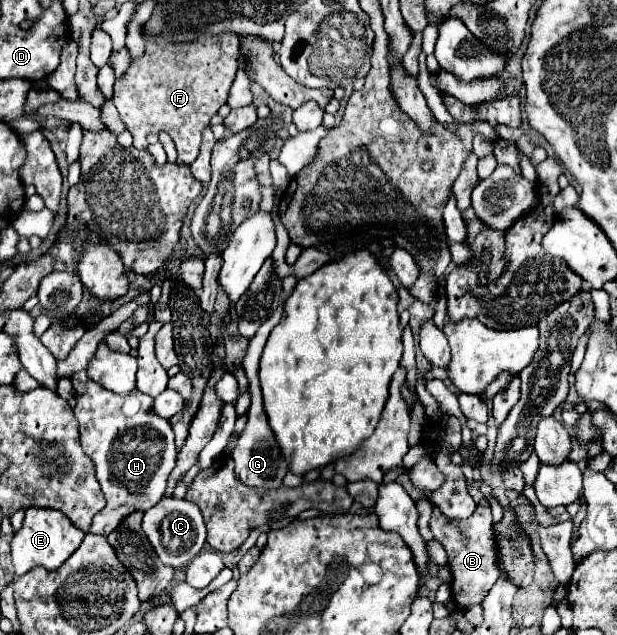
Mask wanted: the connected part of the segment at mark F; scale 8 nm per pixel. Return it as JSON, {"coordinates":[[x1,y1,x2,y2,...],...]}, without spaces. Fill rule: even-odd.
{"coordinates":[[143,35,143,39,147,41,147,51,141,59,131,59,129,71,121,79,117,79,115,91,113,91,113,103,123,123,133,135,135,149,145,149,149,133,165,131,175,141,177,163,191,165,193,159,199,155,203,129,209,125,211,117,219,111,219,107,227,101,235,73,239,69,239,63,237,63,239,37,237,35,203,35,199,43,187,43,183,47,175,47,173,43,167,43,163,39,155,39,155,43,149,43,147,35]]}

